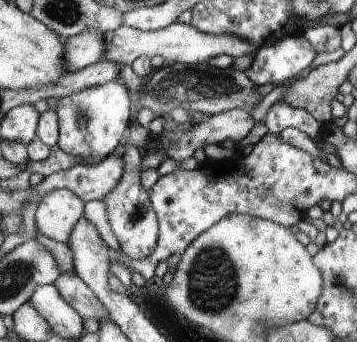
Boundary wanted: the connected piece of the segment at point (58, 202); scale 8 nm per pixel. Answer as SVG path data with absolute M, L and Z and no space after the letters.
M55 189L40 200L35 226L47 238L67 243L78 220L84 216L85 202L69 189Z

